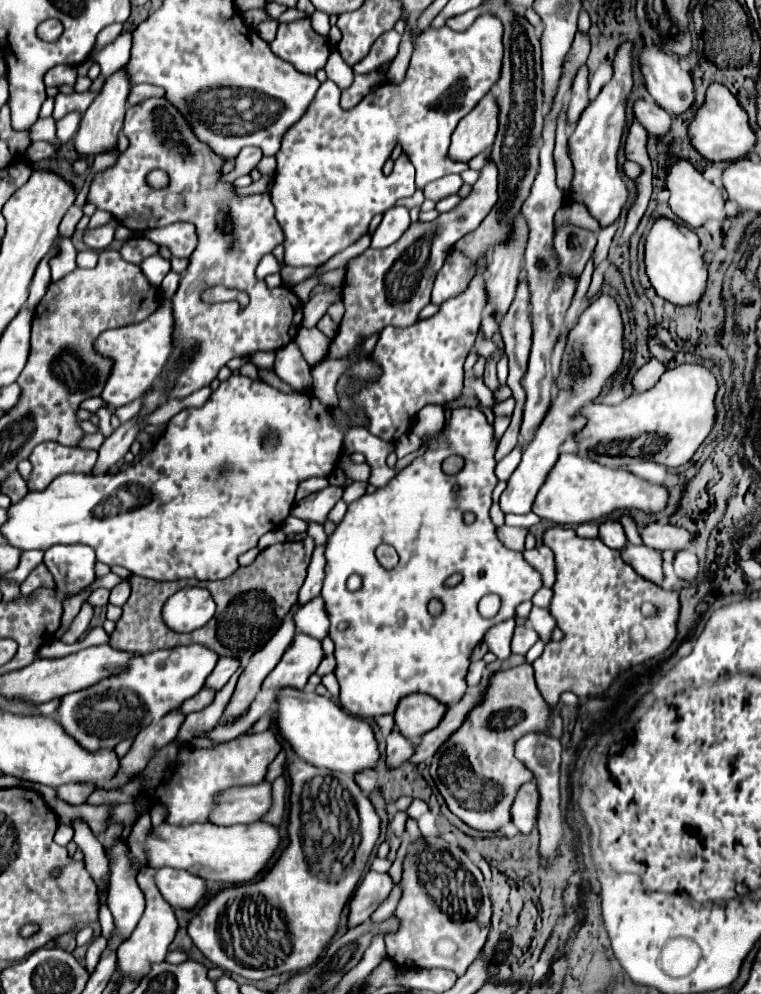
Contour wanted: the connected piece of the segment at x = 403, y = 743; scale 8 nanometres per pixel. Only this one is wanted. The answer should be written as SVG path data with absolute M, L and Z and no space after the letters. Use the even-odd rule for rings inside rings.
M398 728L392 730L392 734L386 740L386 752L384 752L384 760L388 764L388 768L398 768L402 762L406 762L412 756L412 742L408 738L404 738Z

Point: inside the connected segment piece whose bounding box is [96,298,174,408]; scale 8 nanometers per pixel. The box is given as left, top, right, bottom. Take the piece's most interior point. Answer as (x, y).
(140, 351)

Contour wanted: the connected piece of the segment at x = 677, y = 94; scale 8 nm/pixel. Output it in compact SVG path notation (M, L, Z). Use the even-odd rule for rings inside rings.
M646 44L640 52L640 72L650 96L672 116L682 114L694 102L690 74L684 72L678 60L664 52L664 48Z

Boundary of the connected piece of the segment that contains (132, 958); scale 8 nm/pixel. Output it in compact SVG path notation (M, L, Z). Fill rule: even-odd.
M144 866L138 872L136 880L140 882L140 890L144 892L144 898L146 898L146 910L144 910L142 920L138 922L138 926L130 934L130 938L118 948L118 962L120 962L120 968L122 968L122 976L132 974L132 976L142 978L142 976L148 974L152 964L158 964L166 958L168 946L176 936L178 922L176 922L176 916L174 916L174 908L160 896L160 892L154 886L154 868Z

